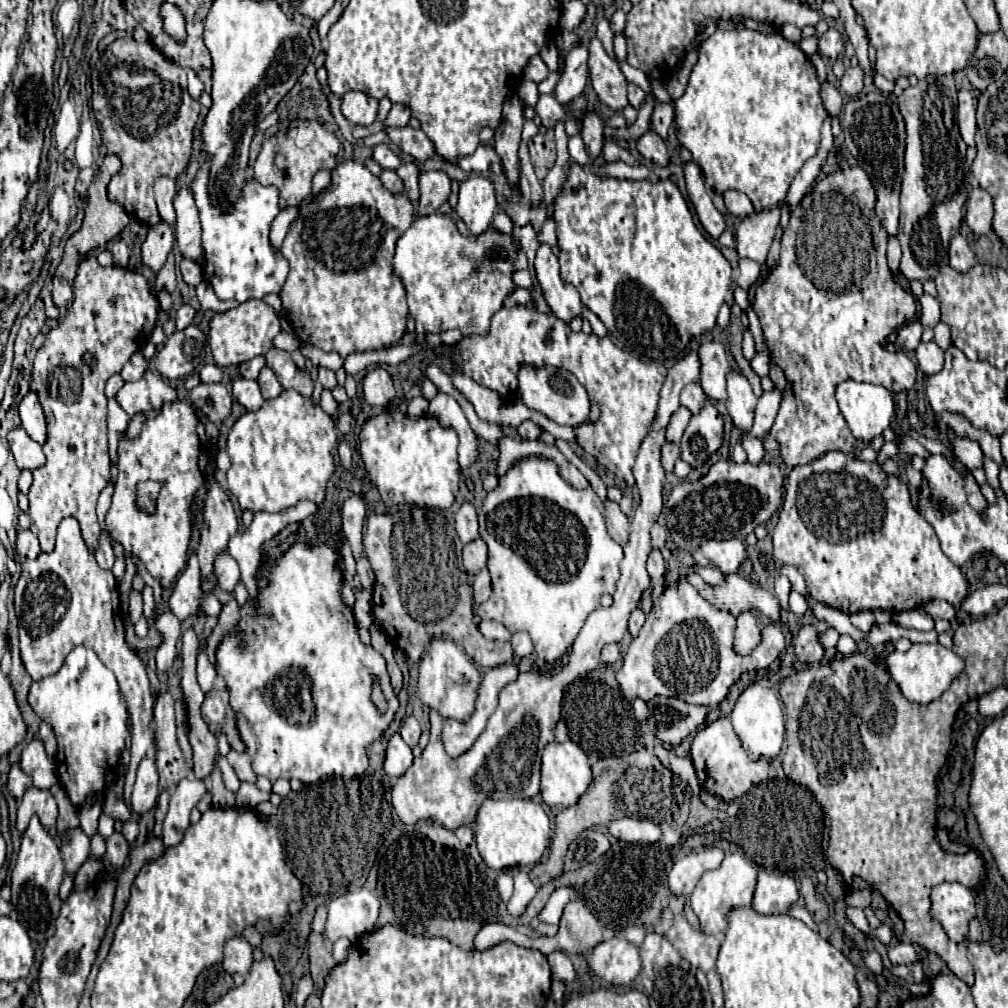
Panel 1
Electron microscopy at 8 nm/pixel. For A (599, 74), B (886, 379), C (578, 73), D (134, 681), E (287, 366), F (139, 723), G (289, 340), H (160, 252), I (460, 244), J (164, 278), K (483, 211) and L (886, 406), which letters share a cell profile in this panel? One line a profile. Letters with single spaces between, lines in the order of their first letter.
A
B
C
D F
E
G
H
I
J
K
L

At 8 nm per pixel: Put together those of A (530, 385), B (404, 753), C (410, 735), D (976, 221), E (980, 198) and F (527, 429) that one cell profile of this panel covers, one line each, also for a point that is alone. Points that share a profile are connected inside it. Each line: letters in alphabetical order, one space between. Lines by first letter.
A
B
C
D E
F

